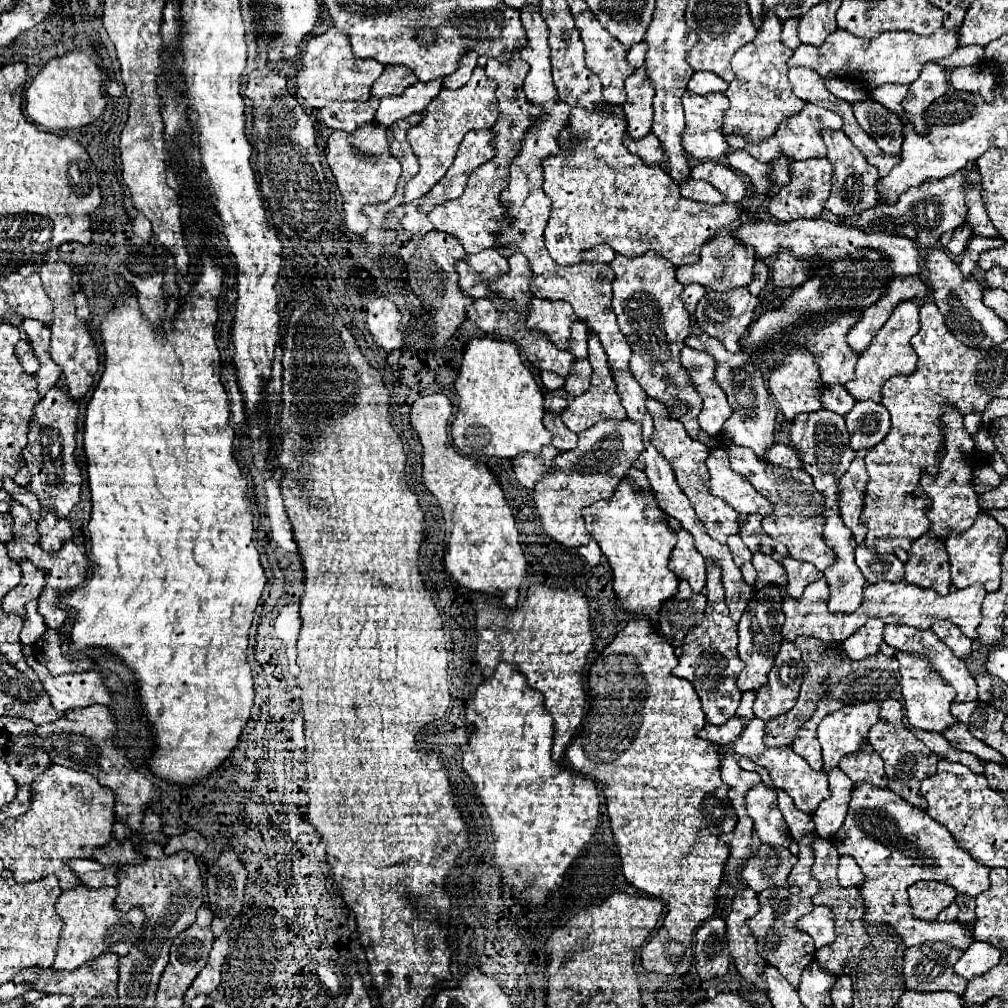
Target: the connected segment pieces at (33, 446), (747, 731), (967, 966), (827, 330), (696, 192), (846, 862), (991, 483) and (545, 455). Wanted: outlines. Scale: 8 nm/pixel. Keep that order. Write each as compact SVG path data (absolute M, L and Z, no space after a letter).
M52 387L46 393L46 397L34 407L34 417L28 433L28 447L24 449L24 461L32 475L28 489L36 493L42 509L56 513L58 519L64 519L72 511L72 507L80 501L80 489L84 483L74 457L76 419L78 419L76 401L60 393L58 387Z
M750 719L748 725L744 727L742 735L736 739L734 751L738 755L744 755L744 757L752 759L754 763L766 767L768 773L770 773L770 777L772 777L774 787L786 791L792 797L794 805L800 811L812 815L818 809L820 801L824 801L824 799L830 797L830 791L828 791L828 775L824 771L810 769L810 765L800 755L796 755L792 751L792 747L766 747L762 743L762 739L764 739L764 721L762 719Z
M974 941L964 951L964 955L958 959L958 963L954 965L954 971L956 971L956 975L960 975L964 979L972 979L976 975L984 975L994 965L998 965L1000 957L1002 957L1000 951L994 949L992 945L988 945L984 941L982 943Z
M848 311L848 315L836 315L820 323L820 329L806 339L806 347L816 357L826 385L846 385L854 379L854 365L860 355L856 355L848 343L846 335L852 325L860 321L858 311Z
M688 179L686 183L680 185L680 195L694 199L694 201L702 201L702 203L724 203L724 195L720 195L720 191L716 191L710 183L706 181L696 181L696 179Z
M848 855L840 857L838 881L840 881L842 887L858 887L860 883L864 883L864 873L860 871L858 863L852 857L848 857Z
M986 463L986 465L980 465L978 469L974 469L972 481L976 483L976 493L984 495L984 491L990 491L990 489L998 487L1002 483L1002 477Z
M552 445L544 446L541 455L520 455L518 459L512 459L516 479L522 483L526 489L534 489L534 485L548 473L552 471L552 462L559 451Z

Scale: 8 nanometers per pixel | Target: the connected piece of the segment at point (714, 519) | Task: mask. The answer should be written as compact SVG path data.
M646 397L646 409L654 419L654 435L652 435L652 445L666 457L666 461L672 465L674 473L676 473L676 481L680 485L680 489L684 491L684 495L690 499L698 519L704 523L706 533L716 539L716 541L726 541L728 535L738 533L738 513L728 507L728 503L724 503L720 497L714 497L708 493L708 469L706 469L706 457L708 457L708 447L700 441L692 441L684 429L684 425L678 419L672 419L668 415L668 409L652 399Z

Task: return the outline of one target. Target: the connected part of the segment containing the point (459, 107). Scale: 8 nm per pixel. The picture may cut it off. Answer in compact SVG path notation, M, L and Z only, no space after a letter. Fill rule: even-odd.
M482 67L474 69L472 79L470 83L466 83L466 87L460 87L456 91L442 89L438 97L428 105L428 113L422 119L422 123L418 123L416 127L410 127L408 131L408 141L420 159L420 173L406 183L406 189L404 189L406 203L428 193L446 175L448 167L454 161L458 145L462 143L468 131L494 127L498 117L500 117L500 109L496 99L496 81L488 79Z

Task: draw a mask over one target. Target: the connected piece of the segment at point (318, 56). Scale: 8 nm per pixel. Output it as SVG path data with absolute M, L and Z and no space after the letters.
M330 27L324 35L310 39L306 45L306 53L302 57L302 69L296 77L298 97L302 97L306 105L328 105L330 101L364 101L364 95L370 95L370 87L374 79L382 73L382 69L384 67L372 59L356 59L356 55L352 55L348 35L344 35L344 31L336 31L336 27Z

